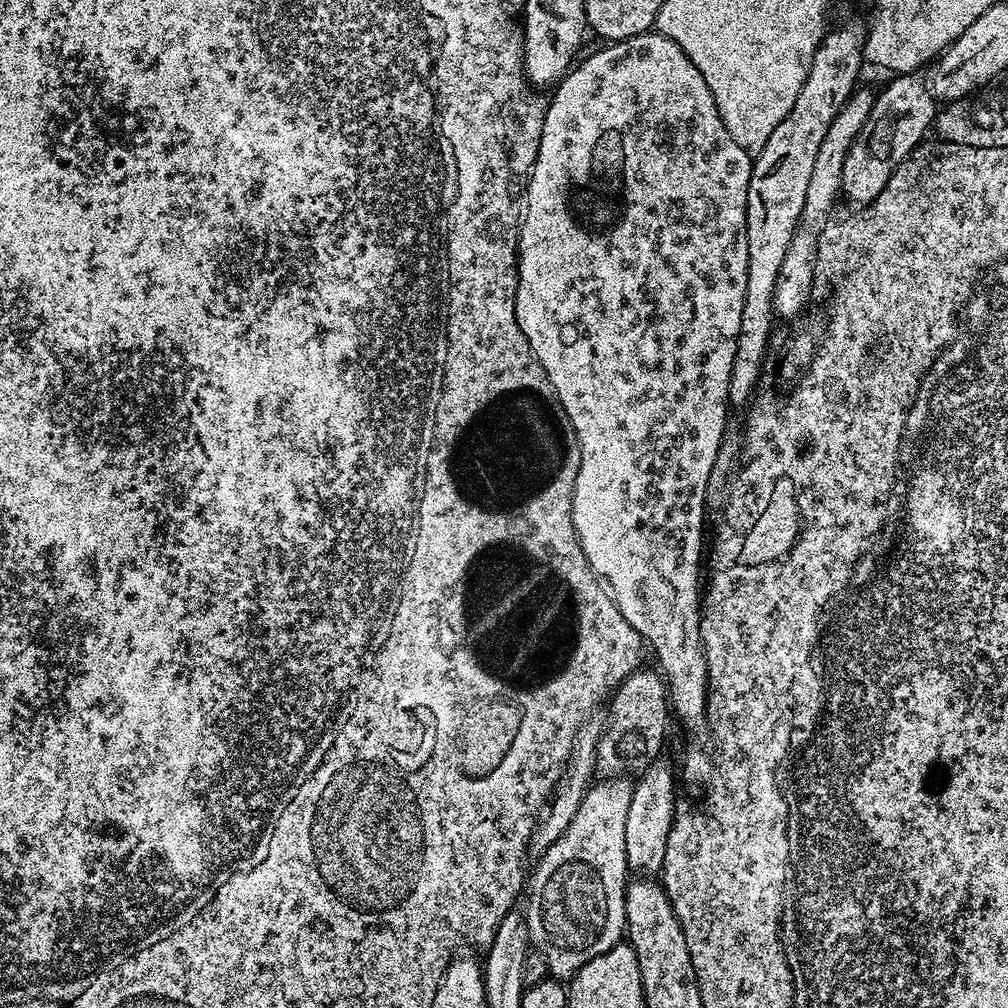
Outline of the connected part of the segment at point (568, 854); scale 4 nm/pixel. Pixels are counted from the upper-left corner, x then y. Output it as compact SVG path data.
M610 776L599 779L593 783L588 789L588 793L584 795L582 806L578 806L578 814L574 814L573 821L562 834L562 838L558 838L558 842L554 842L546 849L539 853L536 869L531 869L530 879L526 884L526 898L528 901L522 907L522 915L526 922L526 930L531 947L535 951L541 952L546 958L546 966L548 967L549 977L555 978L561 982L571 981L572 976L582 970L582 966L586 966L586 962L590 962L590 958L598 958L598 954L606 954L606 950L610 950L615 944L621 943L622 937L626 932L624 923L624 889L630 883L630 869L626 862L626 814L630 810L630 798L632 797L633 781L628 776Z

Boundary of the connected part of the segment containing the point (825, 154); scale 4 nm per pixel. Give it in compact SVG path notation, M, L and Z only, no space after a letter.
M857 87L851 98L838 110L834 122L830 122L830 130L826 130L826 138L822 138L822 146L818 146L818 154L814 157L814 170L806 186L806 202L802 202L800 221L792 231L790 246L786 250L786 258L782 258L782 267L775 282L773 311L779 319L794 317L808 298L812 280L816 278L818 242L833 219L832 207L836 204L836 196L838 200L841 195L842 166L846 164L846 154L850 146L854 146L854 138L858 138L862 126L866 126L866 118L870 118L870 110L875 101L876 92L873 89Z

